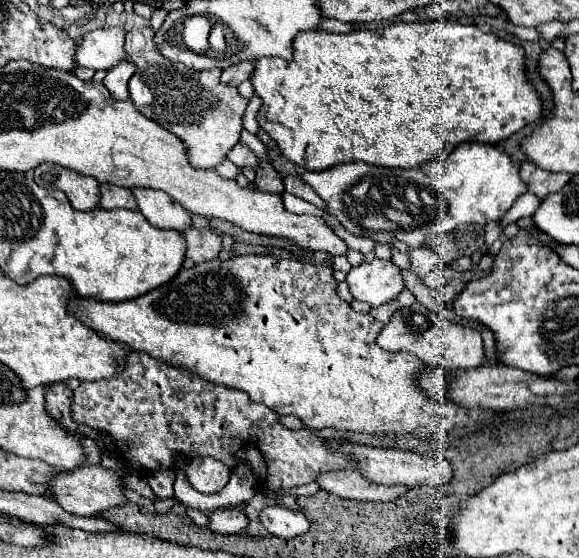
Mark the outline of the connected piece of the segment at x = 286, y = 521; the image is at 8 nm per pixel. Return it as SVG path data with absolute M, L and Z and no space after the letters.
M269 506L269 508L261 510L259 520L269 530L269 534L273 534L277 538L289 540L289 538L301 536L309 530L309 520L303 514L283 508L283 506Z

